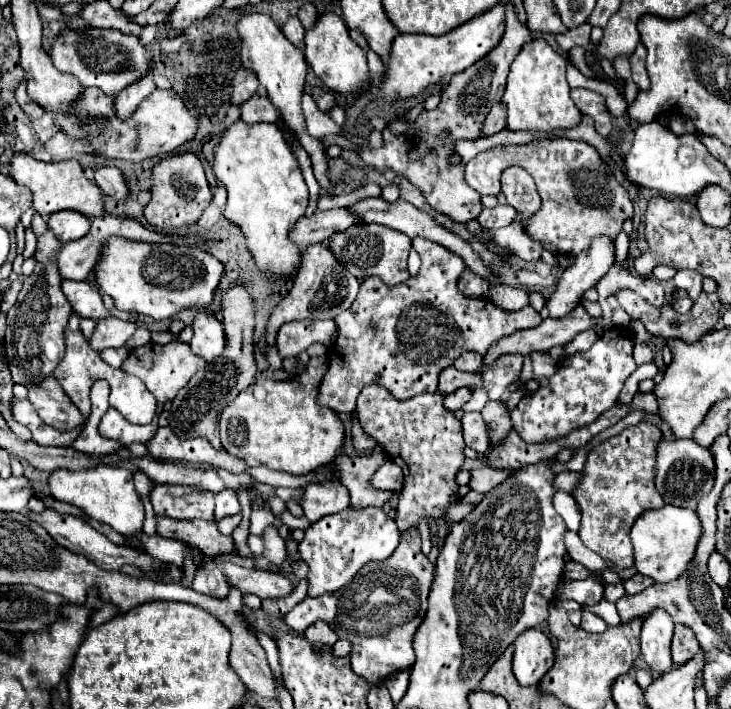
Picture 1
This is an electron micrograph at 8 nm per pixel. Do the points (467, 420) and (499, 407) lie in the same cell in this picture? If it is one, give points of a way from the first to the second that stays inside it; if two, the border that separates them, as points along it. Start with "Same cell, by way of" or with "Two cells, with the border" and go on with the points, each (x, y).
Two cells, with the border (480, 412), (481, 416), (483, 417), (483, 420), (485, 421), (485, 424), (487, 425), (489, 440), (491, 444)

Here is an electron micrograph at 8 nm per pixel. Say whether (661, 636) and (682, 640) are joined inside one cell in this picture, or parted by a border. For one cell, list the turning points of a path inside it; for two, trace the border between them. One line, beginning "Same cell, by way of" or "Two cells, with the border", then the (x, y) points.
Two cells, with the border (674, 624), (674, 632), (671, 642), (671, 656), (674, 667)

